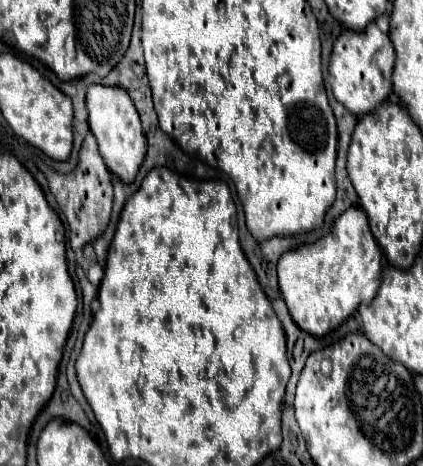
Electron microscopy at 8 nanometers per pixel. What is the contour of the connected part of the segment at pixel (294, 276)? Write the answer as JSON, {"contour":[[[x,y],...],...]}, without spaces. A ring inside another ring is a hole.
{"contour":[[[361,207],[347,209],[335,219],[331,233],[313,245],[287,251],[277,265],[277,273],[279,289],[293,321],[313,337],[335,331],[361,303],[375,299],[381,281],[381,257],[383,251],[371,235]]]}

